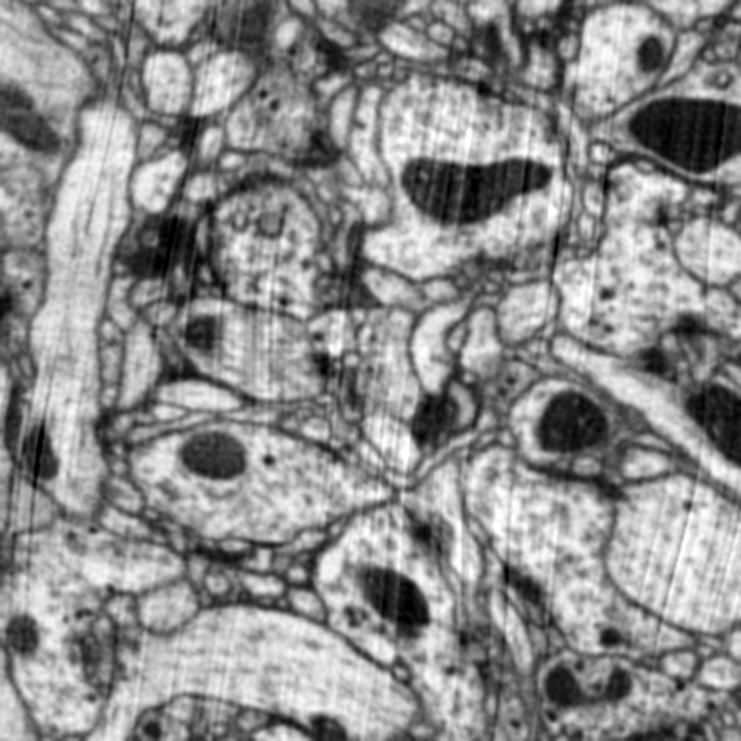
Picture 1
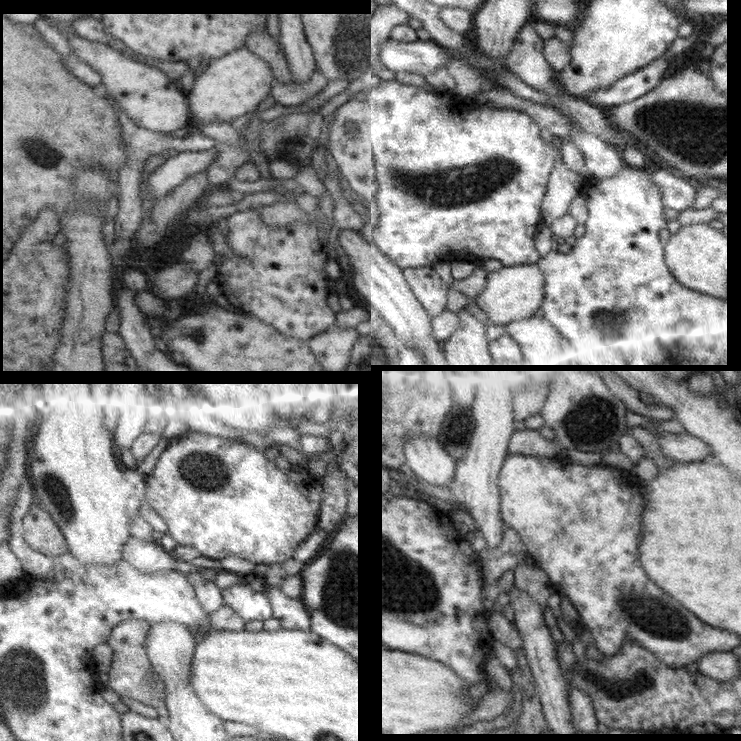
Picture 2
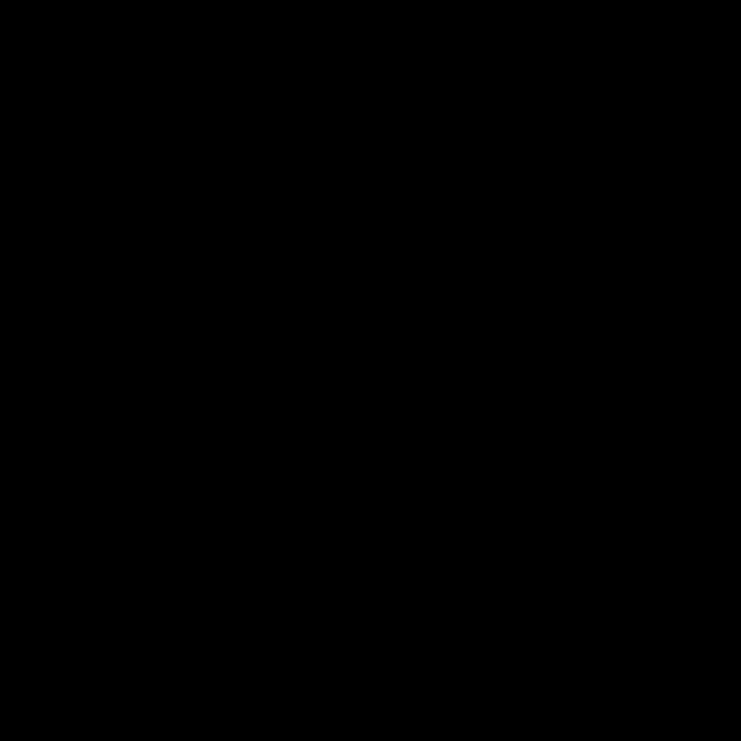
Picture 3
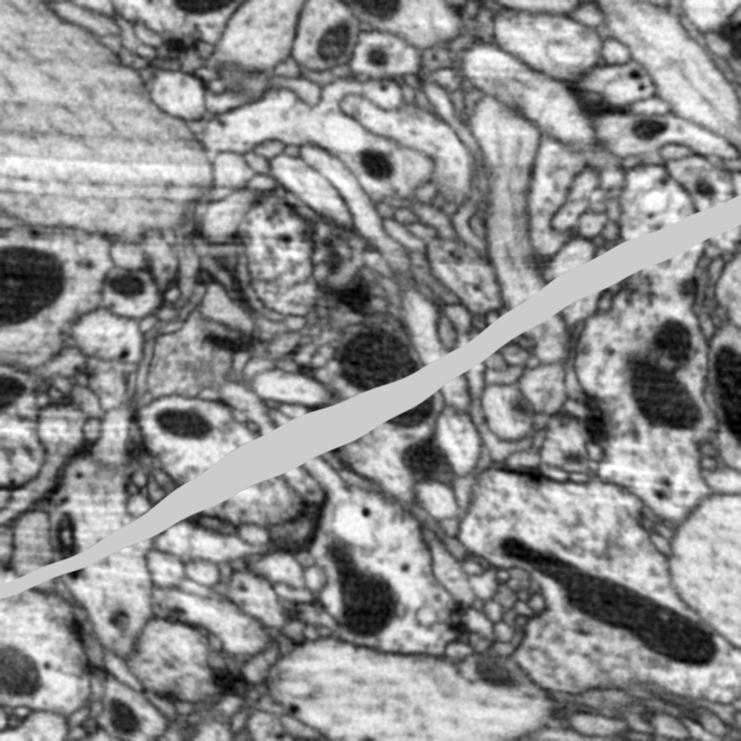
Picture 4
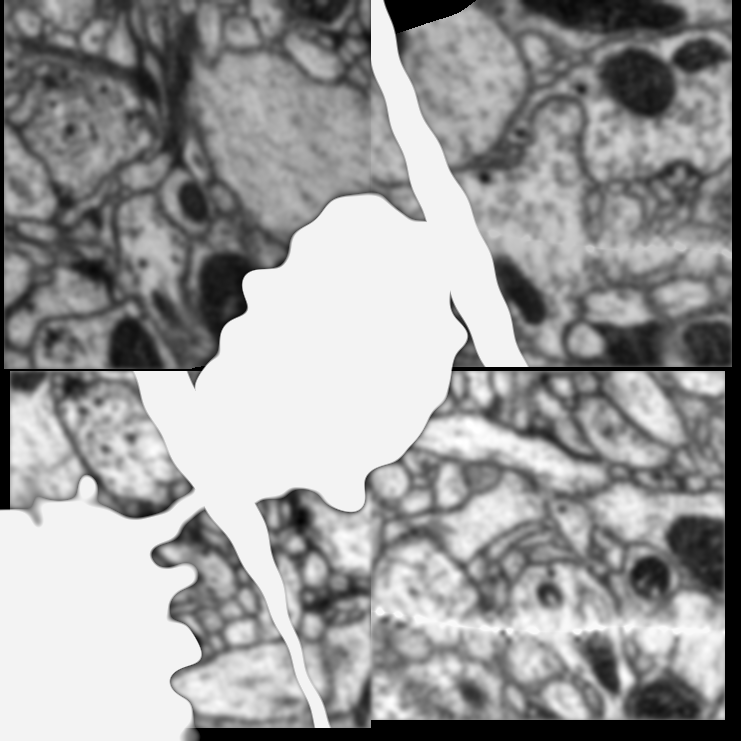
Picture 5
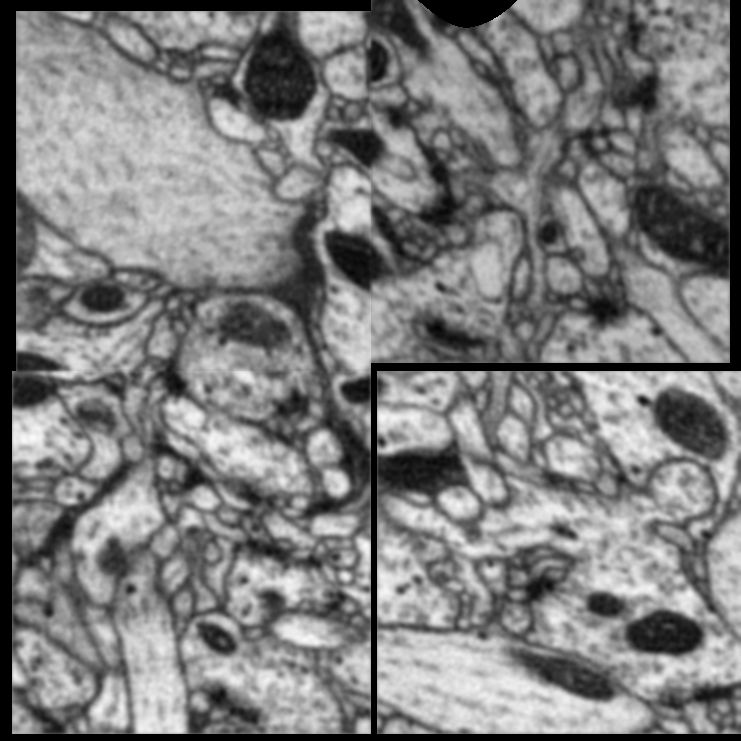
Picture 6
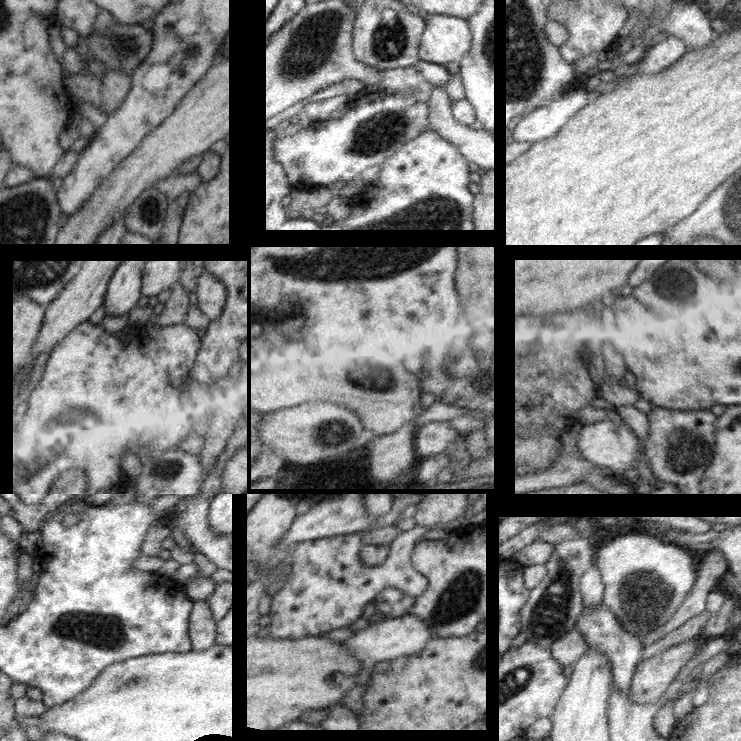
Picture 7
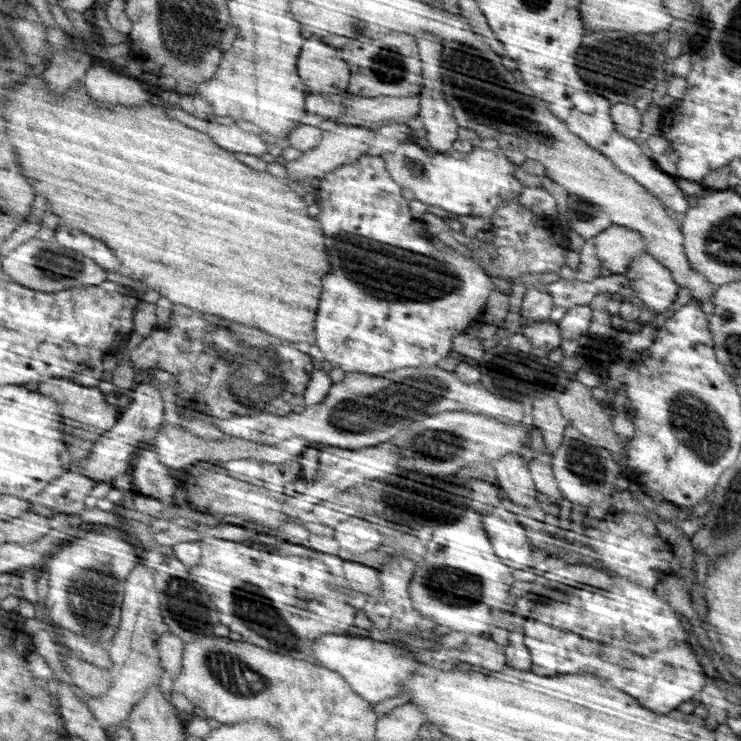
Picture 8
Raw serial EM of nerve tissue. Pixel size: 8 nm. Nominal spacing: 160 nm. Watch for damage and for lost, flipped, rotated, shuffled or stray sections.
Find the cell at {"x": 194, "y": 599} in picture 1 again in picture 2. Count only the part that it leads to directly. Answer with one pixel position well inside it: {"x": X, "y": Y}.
{"x": 172, "y": 649}

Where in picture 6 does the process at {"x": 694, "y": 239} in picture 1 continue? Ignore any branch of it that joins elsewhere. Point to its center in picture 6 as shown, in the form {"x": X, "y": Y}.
{"x": 722, "y": 309}

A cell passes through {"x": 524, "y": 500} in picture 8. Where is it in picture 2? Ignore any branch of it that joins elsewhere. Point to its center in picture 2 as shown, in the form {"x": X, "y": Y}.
{"x": 466, "y": 350}

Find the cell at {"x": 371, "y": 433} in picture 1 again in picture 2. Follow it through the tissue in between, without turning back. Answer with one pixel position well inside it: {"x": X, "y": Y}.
{"x": 429, "y": 460}

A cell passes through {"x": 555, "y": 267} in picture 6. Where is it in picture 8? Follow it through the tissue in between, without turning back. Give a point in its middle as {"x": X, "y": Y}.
{"x": 617, "y": 246}

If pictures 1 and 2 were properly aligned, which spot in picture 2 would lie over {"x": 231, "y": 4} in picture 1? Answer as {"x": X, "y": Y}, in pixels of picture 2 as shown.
{"x": 223, "y": 27}

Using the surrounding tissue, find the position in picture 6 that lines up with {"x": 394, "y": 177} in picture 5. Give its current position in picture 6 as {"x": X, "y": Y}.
{"x": 705, "y": 594}

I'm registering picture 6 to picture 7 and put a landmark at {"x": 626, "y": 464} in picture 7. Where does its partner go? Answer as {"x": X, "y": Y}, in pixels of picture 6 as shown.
{"x": 156, "y": 434}

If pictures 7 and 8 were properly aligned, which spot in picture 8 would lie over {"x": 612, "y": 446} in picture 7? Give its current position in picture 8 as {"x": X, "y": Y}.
{"x": 141, "y": 433}

